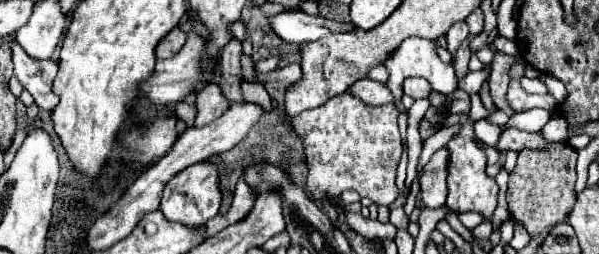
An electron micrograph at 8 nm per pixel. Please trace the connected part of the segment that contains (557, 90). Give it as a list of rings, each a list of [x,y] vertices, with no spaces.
[[[540,74],[540,76],[538,76],[538,80],[542,80],[542,82],[544,82],[544,86],[548,88],[548,94],[552,94],[558,102],[562,102],[562,100],[564,100],[564,96],[566,96],[566,88],[564,88],[564,84],[562,84],[560,80],[552,78],[550,74]]]

